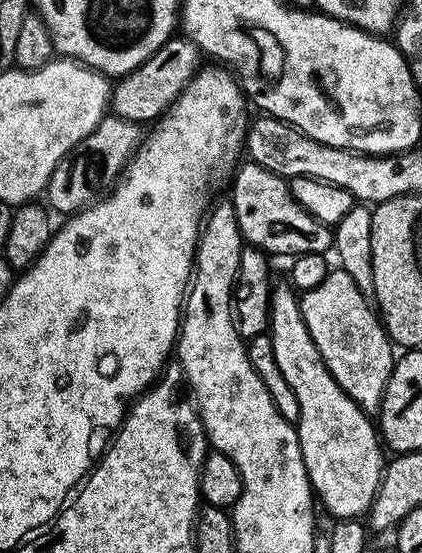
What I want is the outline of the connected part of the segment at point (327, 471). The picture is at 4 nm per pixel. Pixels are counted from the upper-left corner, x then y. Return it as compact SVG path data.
M275 285L270 291L268 333L276 351L276 365L300 404L296 429L310 485L335 519L361 519L369 515L382 483L384 446L371 415L359 408L330 375L312 340L312 332L308 332L308 324L304 324L299 295L293 285L285 285Z

